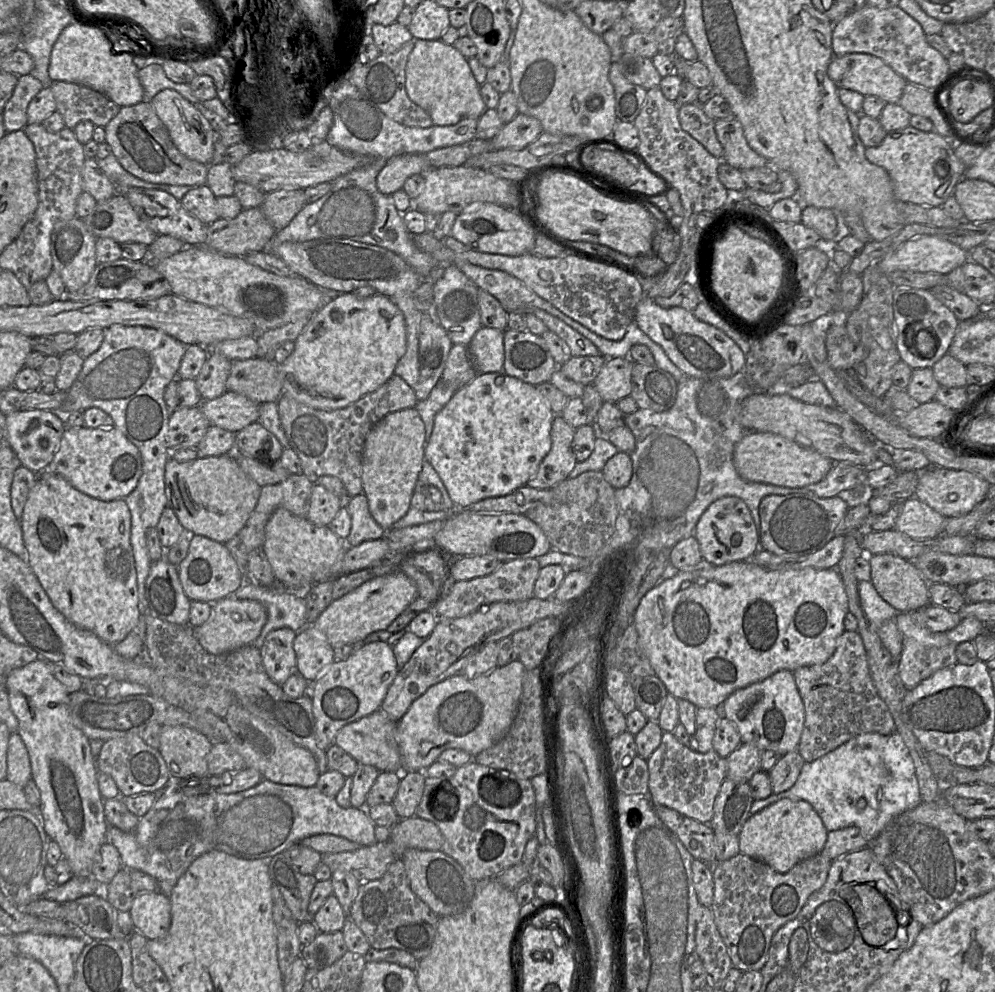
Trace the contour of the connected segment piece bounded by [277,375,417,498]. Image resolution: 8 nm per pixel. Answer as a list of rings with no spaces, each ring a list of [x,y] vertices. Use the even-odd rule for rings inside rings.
[[[392,375],[378,389],[356,402],[332,411],[312,408],[283,394],[277,401],[282,428],[288,439],[289,448],[300,459],[302,474],[314,484],[321,476],[336,476],[344,484],[348,498],[363,492],[362,451],[369,431],[387,414],[415,407],[416,403],[414,389],[397,375]]]

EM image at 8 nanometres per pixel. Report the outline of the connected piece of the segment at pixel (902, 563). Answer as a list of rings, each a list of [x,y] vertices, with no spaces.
[[[893,554],[869,556],[871,582],[880,596],[899,612],[931,604],[929,585],[913,561]]]

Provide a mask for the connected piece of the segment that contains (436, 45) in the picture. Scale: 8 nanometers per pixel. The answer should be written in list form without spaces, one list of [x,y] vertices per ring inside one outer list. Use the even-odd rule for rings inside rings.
[[[416,40],[406,65],[406,91],[410,100],[424,109],[430,115],[433,124],[438,126],[455,125],[466,118],[478,119],[487,109],[468,59],[454,45],[448,45],[441,40]]]

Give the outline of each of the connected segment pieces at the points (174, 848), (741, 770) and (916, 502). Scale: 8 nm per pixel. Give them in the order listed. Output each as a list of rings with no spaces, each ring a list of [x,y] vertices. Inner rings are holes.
[[[263,779],[254,787],[230,794],[212,793],[187,796],[171,787],[171,784],[159,792],[164,792],[164,795],[159,796],[153,807],[139,818],[134,831],[124,832],[109,825],[107,841],[119,851],[123,867],[140,870],[154,877],[158,882],[158,891],[168,897],[190,864],[200,855],[211,850],[254,860],[273,857],[294,844],[300,844],[299,842],[304,838],[318,834],[344,837],[360,846],[370,846],[376,843],[376,825],[369,817],[366,808],[341,807],[334,797],[323,794],[316,786],[285,785]]]
[[[742,742],[726,757],[726,774],[737,782],[749,782],[761,770],[762,750],[749,742]]]
[[[916,497],[903,501],[903,509],[894,529],[917,540],[936,538],[943,534],[947,518]]]

